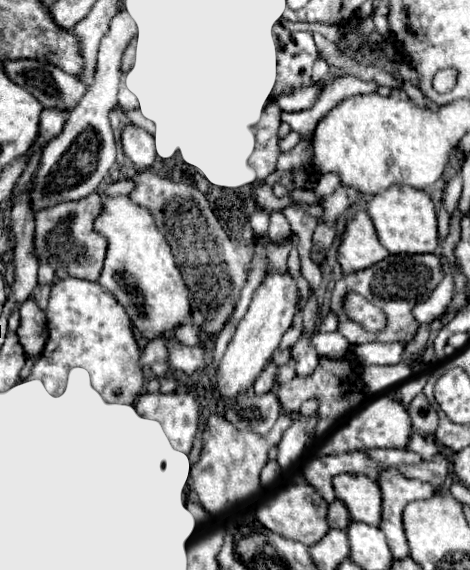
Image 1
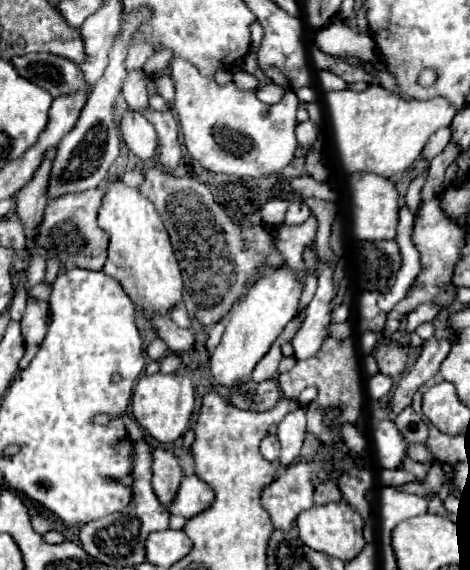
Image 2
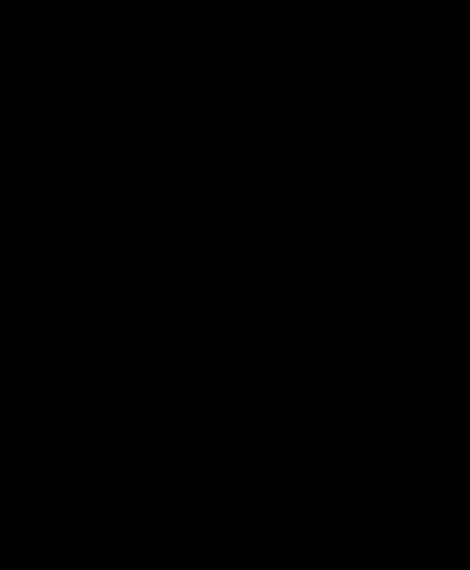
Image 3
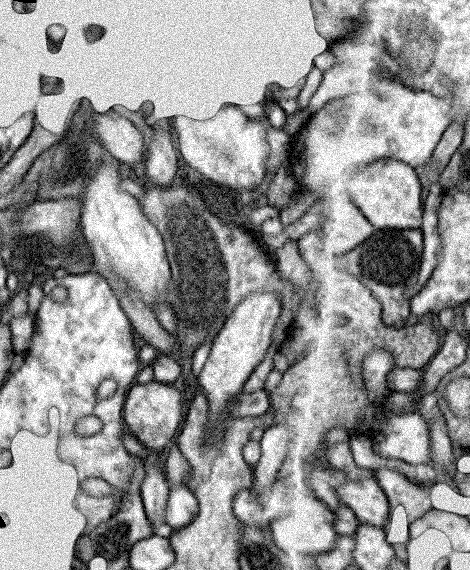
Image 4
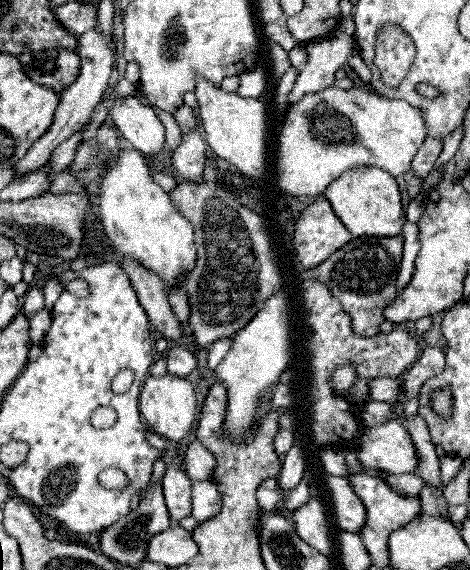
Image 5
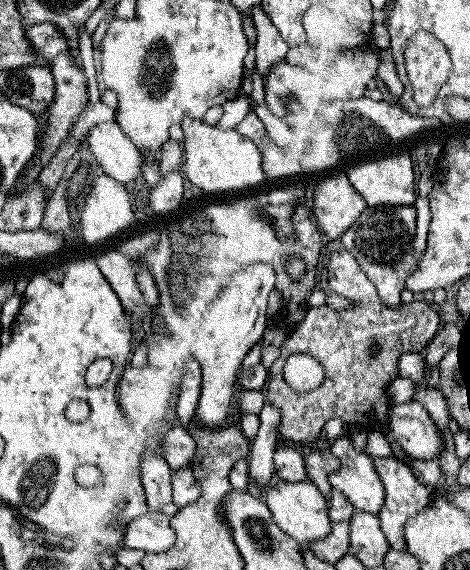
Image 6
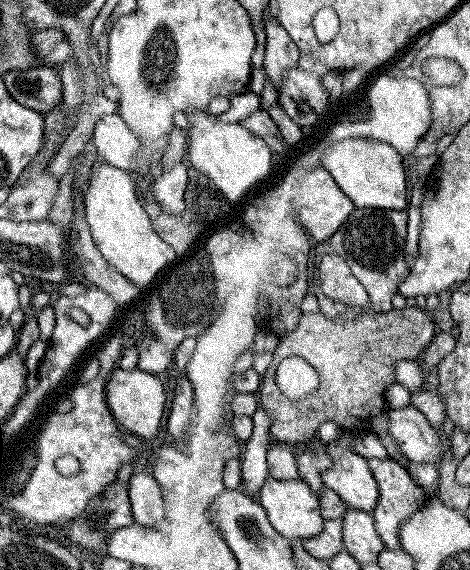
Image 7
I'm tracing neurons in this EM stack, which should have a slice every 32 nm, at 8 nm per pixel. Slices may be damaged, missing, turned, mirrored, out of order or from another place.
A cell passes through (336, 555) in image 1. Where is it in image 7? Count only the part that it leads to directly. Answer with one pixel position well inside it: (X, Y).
(324, 548)

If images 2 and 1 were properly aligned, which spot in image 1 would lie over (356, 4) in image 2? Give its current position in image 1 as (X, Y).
(375, 6)

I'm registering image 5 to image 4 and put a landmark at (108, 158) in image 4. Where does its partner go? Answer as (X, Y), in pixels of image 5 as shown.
(132, 149)

